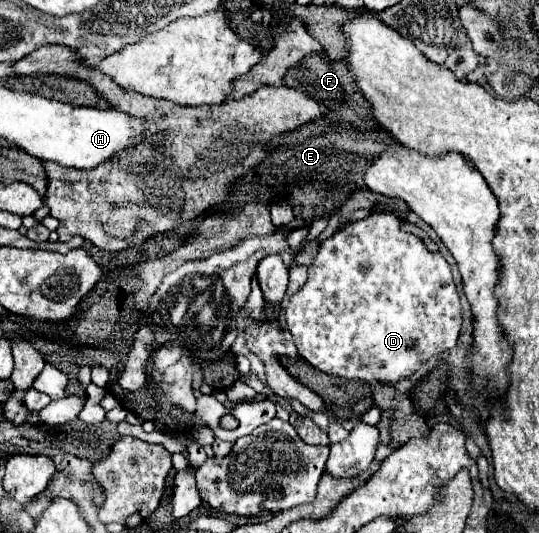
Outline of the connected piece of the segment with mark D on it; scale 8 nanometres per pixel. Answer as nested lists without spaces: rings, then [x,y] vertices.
[[[371,213],[365,219],[353,221],[347,227],[339,229],[333,237],[325,239],[321,243],[321,249],[319,249],[315,261],[309,265],[307,283],[297,293],[293,293],[289,297],[289,307],[285,311],[285,317],[287,317],[289,331],[293,335],[293,341],[297,345],[297,353],[307,363],[311,363],[315,369],[319,369],[327,375],[335,375],[335,377],[361,379],[361,381],[369,381],[369,383],[391,383],[391,385],[413,377],[431,357],[437,357],[439,353],[451,349],[457,343],[459,329],[461,329],[461,305],[459,305],[457,289],[453,285],[449,263],[441,257],[441,253],[427,251],[427,247],[423,245],[421,239],[417,239],[411,233],[401,231],[401,223],[393,213]]]

